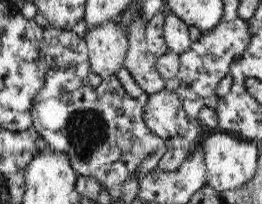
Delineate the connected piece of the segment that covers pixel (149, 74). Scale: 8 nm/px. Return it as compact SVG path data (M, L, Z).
M144 17L132 19L127 32L129 32L129 47L123 63L132 78L143 88L147 94L161 92L166 80L157 72L157 58L148 50L145 37Z

